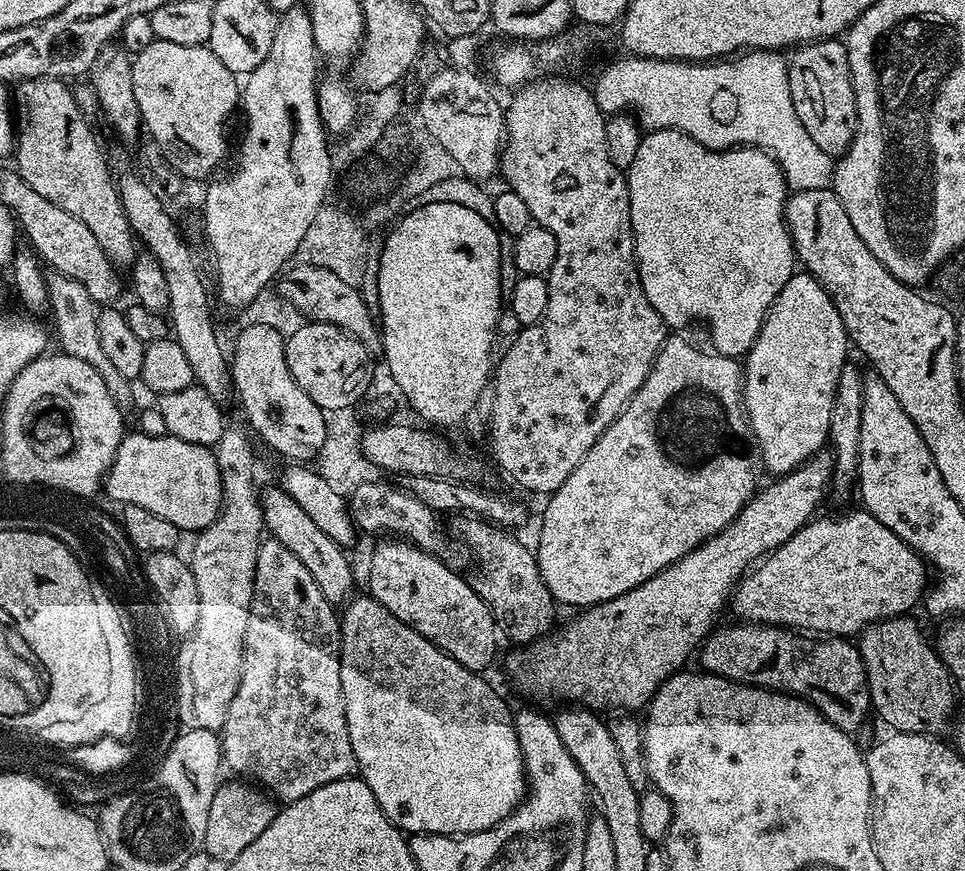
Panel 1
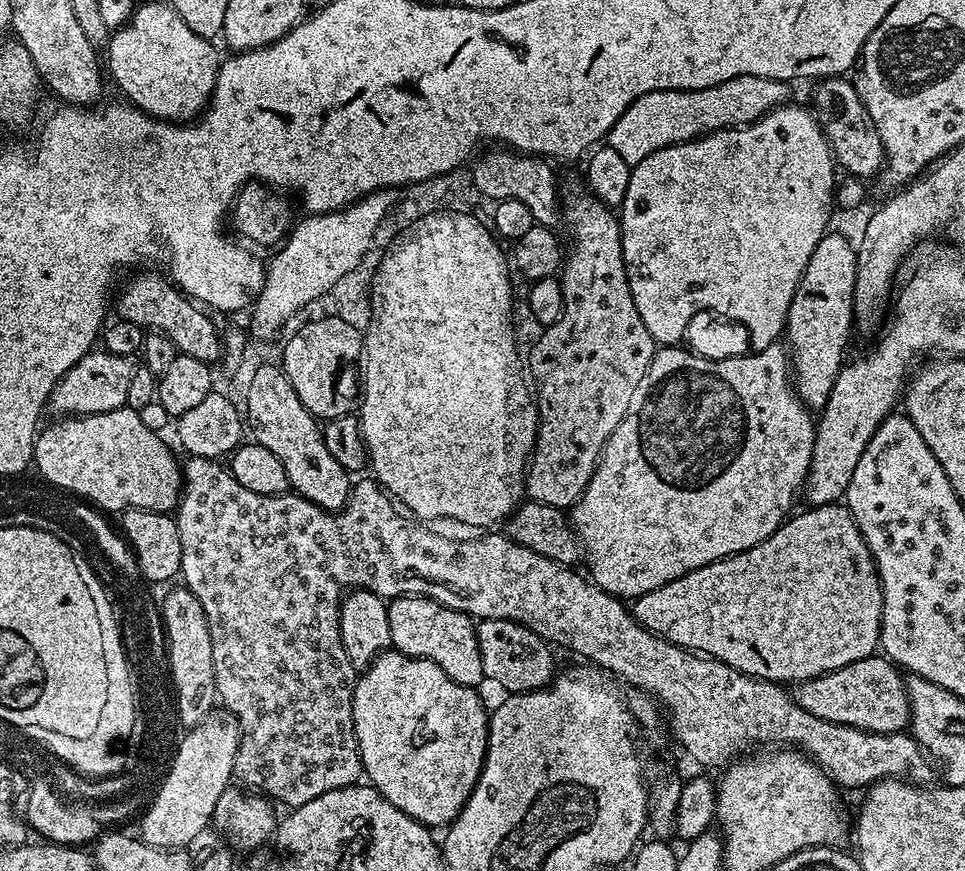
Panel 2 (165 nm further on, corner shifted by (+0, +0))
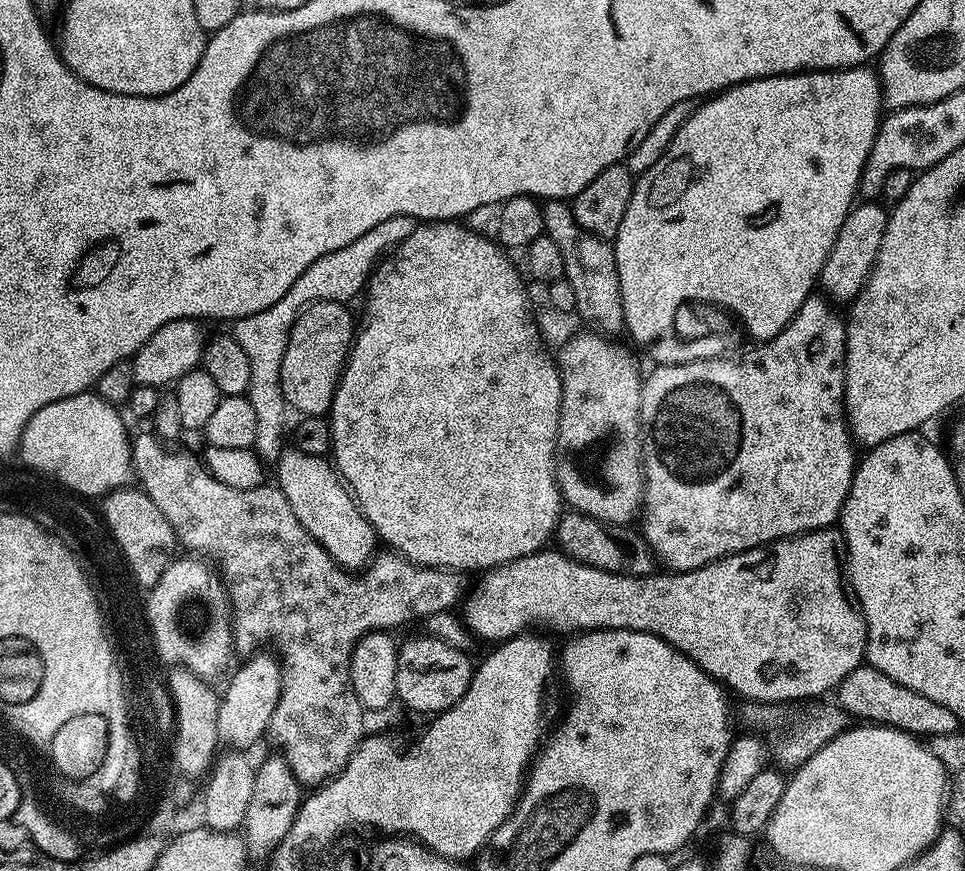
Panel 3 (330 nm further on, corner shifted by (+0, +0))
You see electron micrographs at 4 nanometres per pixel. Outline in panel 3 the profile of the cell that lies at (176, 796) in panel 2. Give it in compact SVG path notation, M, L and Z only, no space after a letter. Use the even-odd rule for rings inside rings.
M256 654L236 672L236 677L228 684L228 693L220 696L220 734L225 741L229 740L236 750L248 750L252 740L267 733L268 718L278 706L278 673L282 665L275 655Z

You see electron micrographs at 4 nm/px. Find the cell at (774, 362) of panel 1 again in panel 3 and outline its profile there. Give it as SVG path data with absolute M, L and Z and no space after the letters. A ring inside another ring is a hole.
M880 202L857 203L848 213L846 222L842 222L838 230L838 238L822 266L818 281L819 287L821 289L824 287L823 295L829 301L837 305L844 303L847 305L863 290L864 283L868 281L868 275L872 273L878 250L882 246L882 234L886 234L889 209L883 206L885 207Z

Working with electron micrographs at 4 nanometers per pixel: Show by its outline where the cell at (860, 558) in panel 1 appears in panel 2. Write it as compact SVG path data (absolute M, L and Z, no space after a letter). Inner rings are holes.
M847 503L818 504L807 510L809 512L797 511L795 515L781 524L777 532L770 534L770 538L758 542L758 546L733 556L727 556L724 560L710 562L674 582L666 582L666 586L658 586L658 590L650 590L650 594L635 597L630 608L632 615L646 630L650 630L656 636L661 636L664 640L687 648L689 652L699 652L710 656L713 660L720 660L726 666L738 670L744 676L753 676L759 680L771 680L773 684L781 686L792 686L801 680L818 678L822 674L833 672L842 666L850 666L850 662L858 662L862 658L873 655L880 648L880 627L882 626L882 606L884 605L880 575L876 569L874 558L850 514Z

